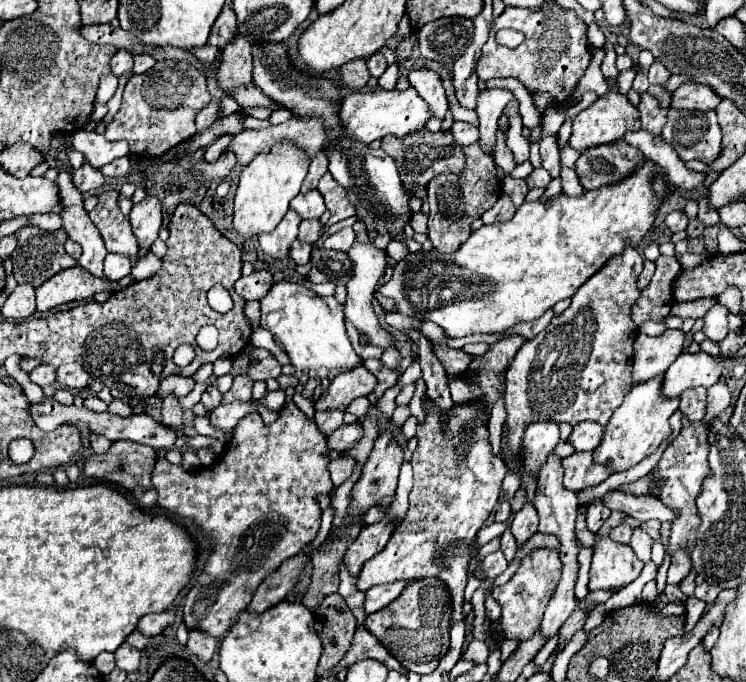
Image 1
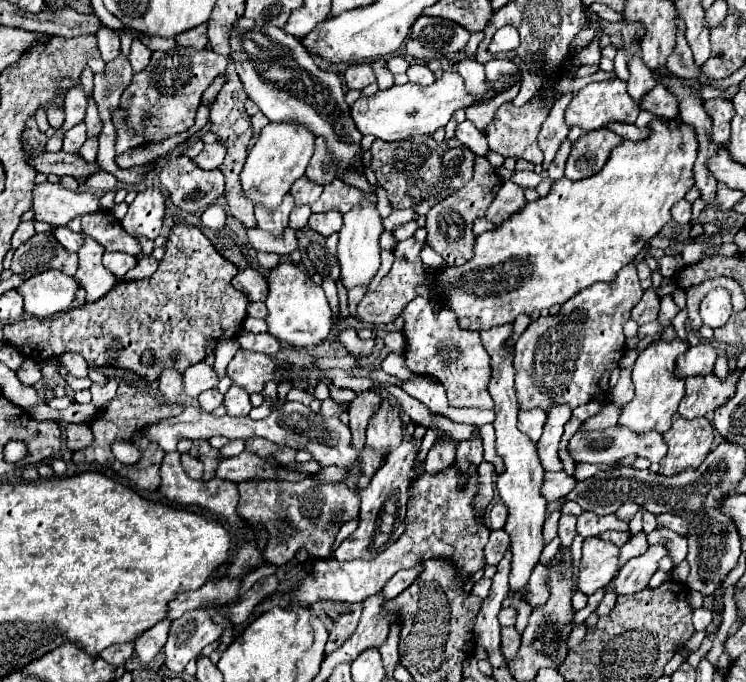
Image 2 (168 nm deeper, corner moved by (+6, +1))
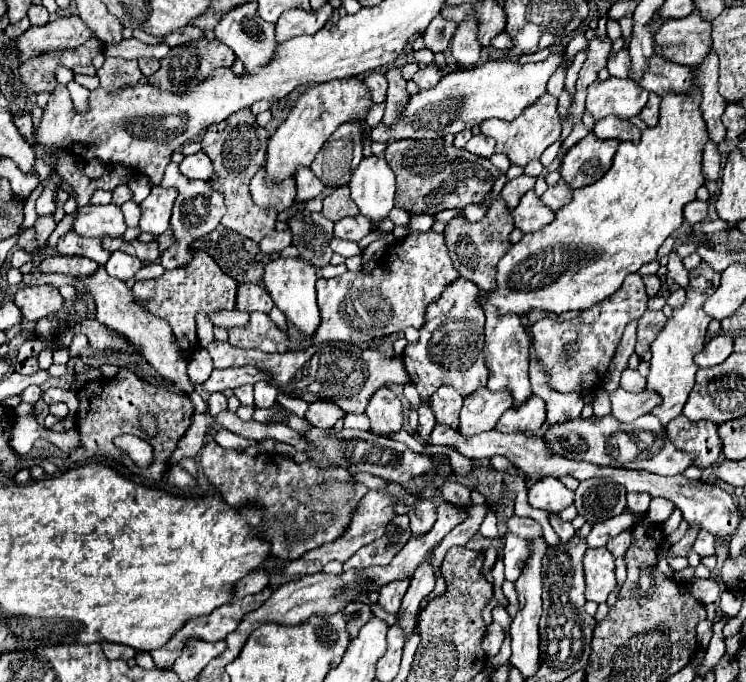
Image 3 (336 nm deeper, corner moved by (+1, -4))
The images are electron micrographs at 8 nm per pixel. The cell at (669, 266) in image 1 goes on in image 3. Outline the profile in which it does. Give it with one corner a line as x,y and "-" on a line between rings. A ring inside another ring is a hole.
645,311
643,317
639,317
639,325
637,325
637,347
635,353
643,359
649,361
651,359
651,343
655,341
655,337
659,335
659,331
665,327
667,317
663,315
663,311

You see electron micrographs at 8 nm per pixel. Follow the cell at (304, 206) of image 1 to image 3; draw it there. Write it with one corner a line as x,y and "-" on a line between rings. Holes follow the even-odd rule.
299,169
295,173
295,181
297,181
297,199
299,201
311,201
315,197
319,197
325,189
325,185
315,177
315,173
311,169

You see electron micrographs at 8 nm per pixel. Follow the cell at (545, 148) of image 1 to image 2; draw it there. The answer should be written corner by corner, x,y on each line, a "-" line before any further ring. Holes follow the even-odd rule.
570,92
568,94
560,94
560,98
554,102
554,106
550,110
550,116
546,118
546,122
542,126
542,132
538,136
540,148
544,152
544,162
542,162
544,170
548,170
548,164
554,160
560,142
570,132
570,126
564,120
564,110
566,110
566,106
568,106
570,100
572,100
572,94

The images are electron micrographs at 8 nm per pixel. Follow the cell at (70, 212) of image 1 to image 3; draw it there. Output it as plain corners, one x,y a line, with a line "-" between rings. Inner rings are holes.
101,265
93,275
85,277
85,279
76,279
74,277
60,273
25,273
21,285
31,287
31,285
51,284
57,288
65,285
75,285
75,287
83,287
85,293
89,293
95,299
95,317
99,323
119,331
121,335
125,335
127,339
131,339
143,353
143,357
157,369
157,373
171,381
173,385
177,385
183,393
193,393
195,385
191,383
189,375
187,375
187,359
181,355
179,345
175,345
175,337
171,333
171,327
167,321
153,317
151,313
145,311
145,307
139,307
139,303
135,303
135,299
131,299
131,291
129,287
121,281
115,279
111,275
107,275
105,267

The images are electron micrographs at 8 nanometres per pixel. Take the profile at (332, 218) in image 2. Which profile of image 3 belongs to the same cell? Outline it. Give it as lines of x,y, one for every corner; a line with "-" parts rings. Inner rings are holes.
363,215
343,217
335,223
335,229
333,229
333,237
347,239
347,241
359,241
369,233
371,233
371,223
367,223
367,219
363,219

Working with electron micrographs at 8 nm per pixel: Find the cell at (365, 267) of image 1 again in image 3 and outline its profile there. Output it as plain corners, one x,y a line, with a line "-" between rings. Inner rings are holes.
363,157
349,181
351,199
375,231
389,217
395,195
395,175
383,157

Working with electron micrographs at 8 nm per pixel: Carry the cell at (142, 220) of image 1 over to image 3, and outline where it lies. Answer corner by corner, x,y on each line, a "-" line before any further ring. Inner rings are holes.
153,187
147,199
139,203
141,207
141,219
139,219
139,229
145,233
151,233
155,237
163,235
169,229
169,219
171,219
171,209
175,203
177,191
175,189
163,189
163,187

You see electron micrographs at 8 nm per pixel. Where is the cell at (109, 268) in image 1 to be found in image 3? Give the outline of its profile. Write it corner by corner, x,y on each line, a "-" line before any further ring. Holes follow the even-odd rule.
113,251
111,257
109,257
109,261
105,263
107,273
109,273
111,277
121,279
121,281
127,281
127,279
135,277
135,273
137,273
141,267
143,267
143,263
141,263
137,257
129,255
129,253
123,253
123,251

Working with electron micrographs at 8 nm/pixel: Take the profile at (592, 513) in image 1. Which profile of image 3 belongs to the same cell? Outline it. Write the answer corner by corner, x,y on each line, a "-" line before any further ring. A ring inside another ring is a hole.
625,511
625,513
617,515
617,517
611,517
607,521
601,521
597,525
593,525
591,533
587,535
587,545
589,547
605,547
611,537
615,537
615,535
619,535
623,531
631,531
633,521
635,521
635,517

